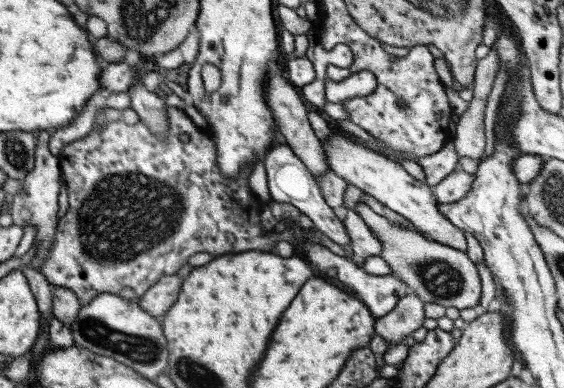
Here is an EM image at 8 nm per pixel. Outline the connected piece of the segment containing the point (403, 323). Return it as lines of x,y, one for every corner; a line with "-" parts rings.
408,294
398,300
392,312
374,322
376,336
384,338
386,342
386,352
394,346
400,346
404,338
412,336
412,332
416,332
424,324
426,318
422,306
424,304
414,294

